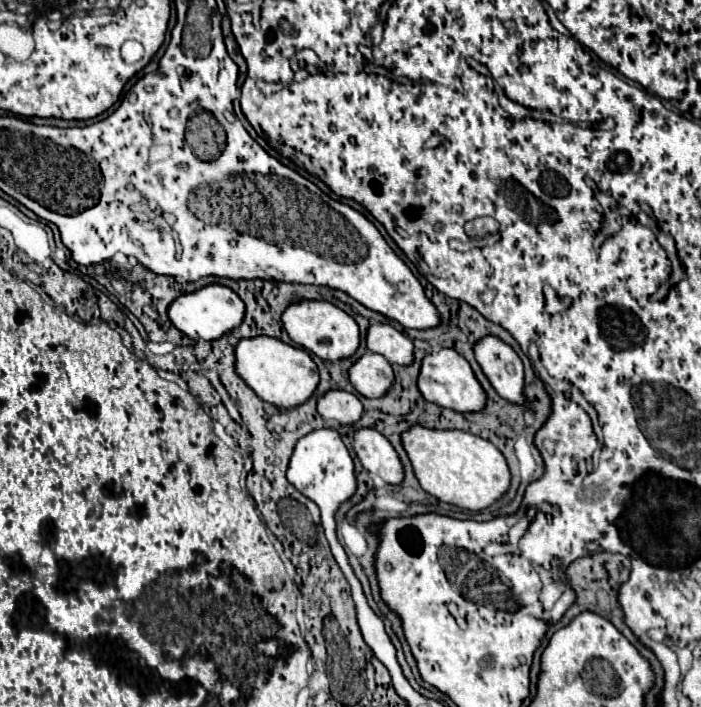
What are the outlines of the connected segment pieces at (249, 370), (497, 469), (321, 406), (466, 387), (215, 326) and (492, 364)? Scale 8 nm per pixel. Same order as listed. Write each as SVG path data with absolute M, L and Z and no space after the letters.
M267 335L241 339L235 345L235 371L263 401L277 407L293 407L305 403L319 383L317 365L305 349L287 345L281 339Z
M411 425L401 433L401 443L407 451L419 485L445 503L479 511L495 503L509 489L511 473L505 457L493 443L477 435L459 429L431 429L425 425Z
M329 389L325 395L317 399L317 413L327 421L347 425L355 423L361 417L363 405L353 393L347 393L343 389Z
M443 347L437 353L427 353L421 361L417 387L427 401L437 403L441 407L449 407L449 409L459 411L459 413L481 411L485 405L485 393L483 393L479 381L475 379L469 363L455 349Z
M209 283L193 293L183 293L179 295L167 309L171 323L185 333L191 339L205 339L205 341L213 341L217 337L221 337L223 333L231 331L233 327L237 327L241 323L241 313L243 313L245 305L239 299L239 295L223 285L217 283Z
M485 335L473 345L473 353L493 389L511 403L525 403L523 363L519 355L499 337Z

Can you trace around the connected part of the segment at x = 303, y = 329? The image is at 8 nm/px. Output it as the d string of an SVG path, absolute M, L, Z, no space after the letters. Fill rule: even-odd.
M299 299L291 305L287 305L287 309L281 315L281 321L283 321L289 337L297 345L313 351L315 355L319 355L325 361L351 357L359 347L359 327L357 327L357 323L353 321L351 315L347 315L345 311L341 311L339 307L335 307L329 301Z

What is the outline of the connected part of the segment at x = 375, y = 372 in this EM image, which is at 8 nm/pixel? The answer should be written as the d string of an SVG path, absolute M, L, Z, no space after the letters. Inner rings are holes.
M365 353L349 367L349 381L361 395L377 399L389 391L393 371L385 357L377 353Z

